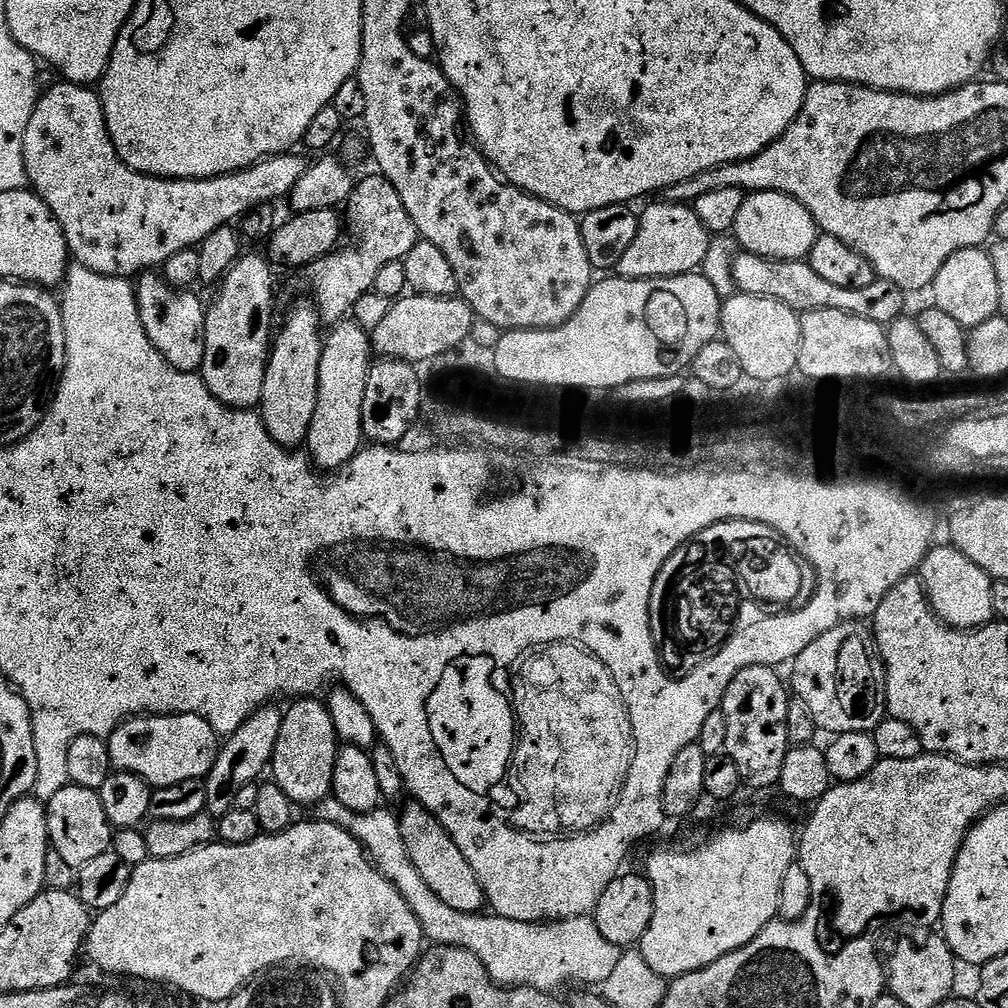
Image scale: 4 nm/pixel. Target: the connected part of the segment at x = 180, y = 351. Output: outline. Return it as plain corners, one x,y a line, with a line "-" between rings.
152,270
145,271
135,281
134,287
142,326
150,342
162,354
162,358
171,368
199,373
204,367
206,354
206,334
204,333
206,304
192,293
194,291
172,287
163,275

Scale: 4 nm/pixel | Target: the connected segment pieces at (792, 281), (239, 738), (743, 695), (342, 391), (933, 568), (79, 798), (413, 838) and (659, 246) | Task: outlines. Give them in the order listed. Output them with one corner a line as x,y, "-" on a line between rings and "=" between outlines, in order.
741,251
739,255
732,260
732,280
736,283
735,291
745,296
780,300
797,314
833,308
885,326
905,315
906,293
898,286
894,286
894,282
878,278
863,290
845,290
814,274
814,270
810,270
810,266
804,260
771,260
746,251
=
276,706
260,708
232,736
227,737
220,745
220,753
204,780
206,786
206,811
209,816
219,818
230,809
236,807
238,793
242,786
259,781
260,775
265,775
266,769
271,765
274,754
274,742
278,742
278,730
282,730
283,711
=
750,666
730,682
724,695
722,711
726,718
724,752
738,766
741,785
752,788
773,788
780,783
782,762
789,750
786,714
790,692
780,681
779,671
766,666
=
345,318
329,332
332,333
324,336
322,362
318,366
318,406
314,406
314,422
310,422
306,441
307,455
313,465
324,474
331,474
351,462
365,443
362,430
362,398
366,395
366,382
374,363
369,333
362,326
358,326
355,320
=
951,546
929,548
928,553
924,556
924,561
920,563
918,575
920,583
924,586
924,593
928,595
932,611
948,627
957,630
983,628
993,619
994,601
990,599
993,579
986,574
986,570
982,570
982,566
974,566
974,562
970,562
970,558
966,558
966,554
962,554
958,549
=
68,783
62,790
58,790
58,794
47,800
46,807
50,848
57,851
63,861
68,862
75,870
98,858
98,854
111,849
114,829
108,820
106,806
102,806
99,791
=
408,802
404,809
399,809
400,829
402,830
402,842
406,842
406,854
410,854
410,862
418,869
418,874
426,881
426,886
450,906
450,910
462,910
463,912
478,912
485,907
484,891
480,885
479,878
470,870
470,862
454,846
454,838
426,810
422,805
415,802
=
652,204
639,213
638,234
630,250
615,271
625,280
657,280
667,276
684,276
687,272
703,269
704,259
712,248
713,237
702,226
695,207
687,204

